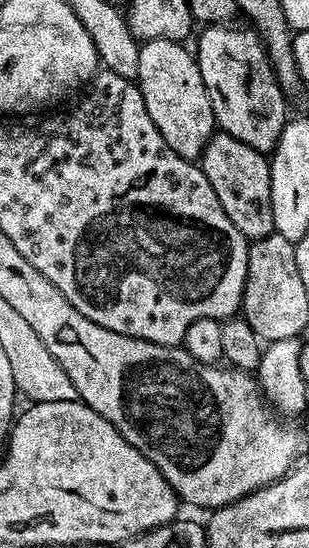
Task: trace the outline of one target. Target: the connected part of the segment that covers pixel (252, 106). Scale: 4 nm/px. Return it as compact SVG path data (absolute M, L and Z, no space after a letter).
M234 25L207 26L198 39L196 50L200 77L204 77L214 122L218 131L236 137L236 141L244 141L244 145L252 145L252 149L270 153L288 122L287 96L274 76L266 46L258 32L249 26L230 26Z

